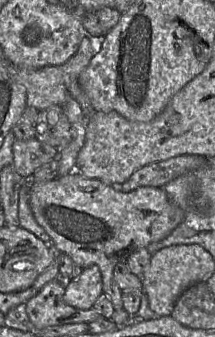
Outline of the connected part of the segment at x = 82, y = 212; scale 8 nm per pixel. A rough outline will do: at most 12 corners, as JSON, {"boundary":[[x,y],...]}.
{"boundary":[[74,170],[31,182],[30,207],[60,253],[115,265],[166,238],[184,211],[161,187],[123,192]]}

